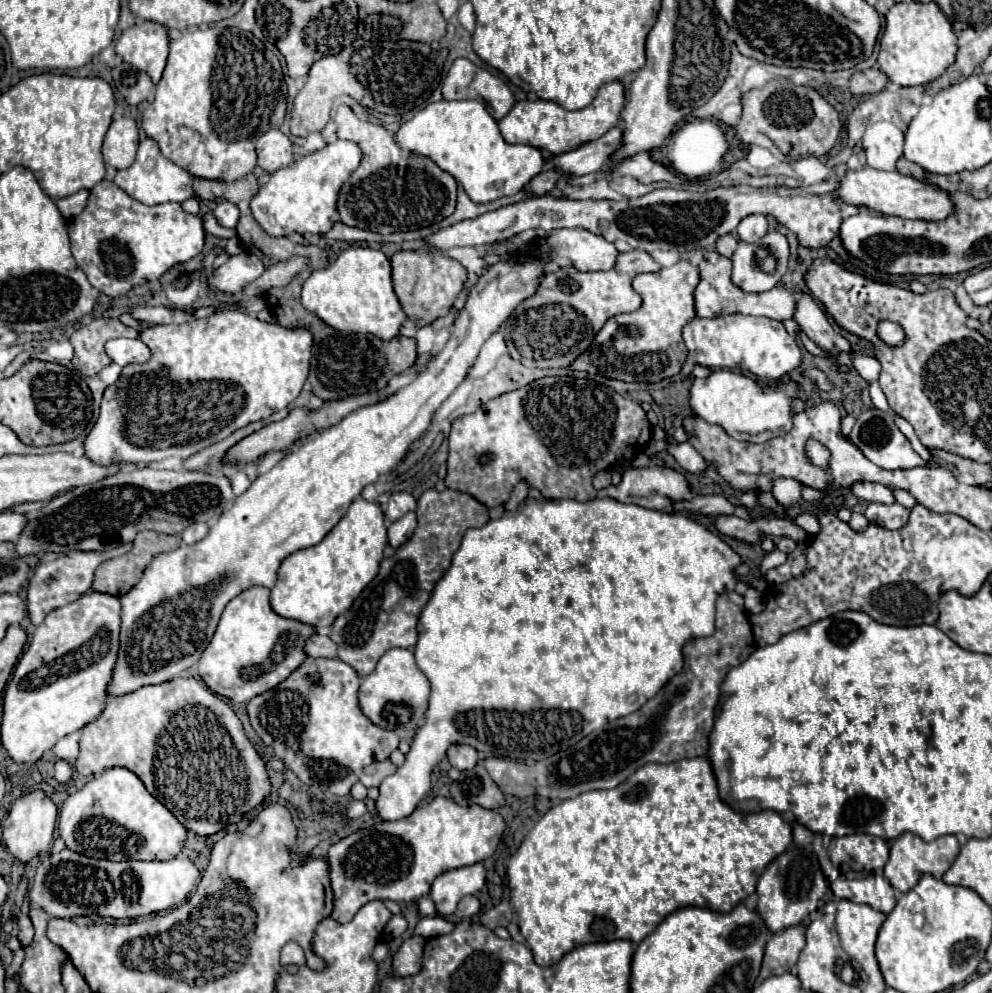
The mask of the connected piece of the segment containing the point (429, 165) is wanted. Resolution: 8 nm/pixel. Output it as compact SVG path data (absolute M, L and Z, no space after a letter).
M348 105L338 107L334 123L338 137L358 143L364 155L360 167L340 189L338 213L342 223L376 233L396 233L440 223L454 213L456 179L450 173L442 171L428 157L402 151L382 125L358 119Z

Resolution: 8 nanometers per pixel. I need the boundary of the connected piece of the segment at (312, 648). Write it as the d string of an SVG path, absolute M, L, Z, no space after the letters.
M314 633L310 639L306 639L304 653L308 657L330 657L332 659L332 657L336 657L336 645L332 643L330 637Z

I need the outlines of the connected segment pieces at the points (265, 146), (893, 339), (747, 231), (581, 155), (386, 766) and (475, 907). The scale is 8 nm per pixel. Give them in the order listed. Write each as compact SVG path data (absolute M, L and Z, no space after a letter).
M270 129L256 139L258 165L266 173L274 173L292 163L292 143L280 129Z
M880 321L878 325L878 337L890 345L890 347L896 347L896 345L902 345L906 341L906 333L902 331L902 327L894 321Z
M748 215L746 219L742 219L742 223L738 225L738 235L742 241L754 243L758 239L762 239L768 231L768 221L764 215Z
M618 125L596 141L584 143L578 149L556 155L554 167L560 169L562 173L572 173L572 175L596 173L610 163L612 155L620 149L620 145L622 145L622 127Z
M390 759L380 761L380 763L372 763L372 765L368 765L368 767L362 771L360 781L362 781L366 787L378 787L378 785L382 783L382 779L388 777L388 775L392 775L394 771L396 771L396 765L394 765Z
M468 895L468 897L460 899L460 903L458 903L458 915L462 919L474 917L478 911L480 911L480 901L474 895Z

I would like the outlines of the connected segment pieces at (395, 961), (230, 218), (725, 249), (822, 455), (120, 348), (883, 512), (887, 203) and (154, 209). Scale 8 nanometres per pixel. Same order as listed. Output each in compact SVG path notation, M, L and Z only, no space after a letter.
M414 935L408 937L392 957L392 975L394 977L408 977L416 975L422 969L422 951L424 951L424 937Z
M220 201L214 209L214 215L222 227L236 227L238 223L238 207L230 201Z
M724 235L724 237L720 237L716 241L716 251L720 255L724 255L724 257L732 257L734 251L736 251L736 247L738 247L738 239L734 235Z
M808 441L806 453L808 453L808 459L810 459L814 465L820 465L820 467L826 467L826 465L828 465L830 451L828 451L824 445L820 445L818 441Z
M126 337L108 341L106 353L114 363L122 367L128 363L146 363L150 359L150 349L140 339L126 339Z
M870 503L866 507L866 519L870 523L878 523L886 529L900 529L906 525L908 521L908 515L910 515L910 509L902 507L900 503L894 503L894 505L882 505L882 503Z
M862 167L858 171L846 171L840 177L838 197L850 205L868 207L882 215L896 215L896 217L904 217L904 219L942 221L954 211L954 205L946 191L934 189L932 185L924 185L922 181L900 175L896 171L878 171L872 167Z
M104 179L96 187L90 189L86 209L70 221L70 245L72 255L78 267L88 273L88 281L98 291L108 297L126 295L134 285L154 281L162 273L166 273L172 265L184 263L196 257L204 247L204 227L200 215L186 213L180 203L160 203L160 205L144 205L132 199L126 191L114 185L114 181Z

